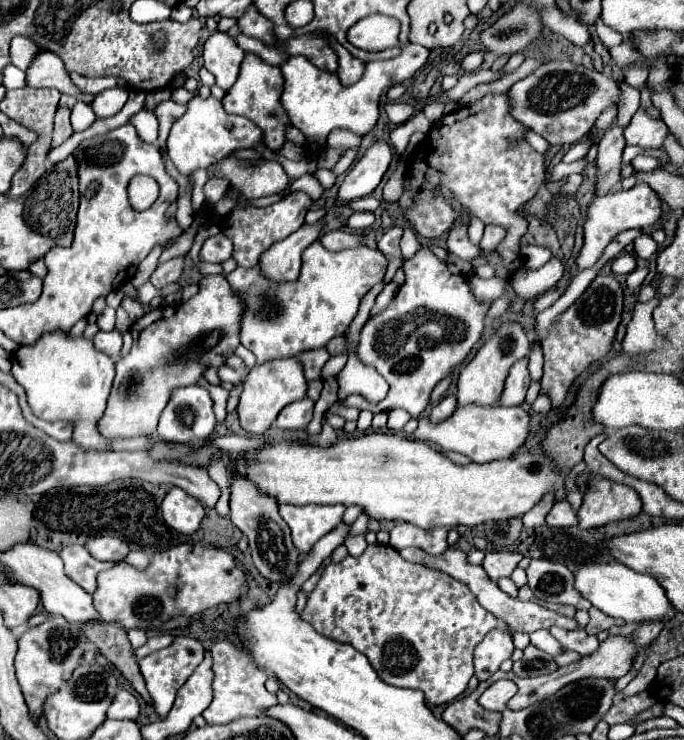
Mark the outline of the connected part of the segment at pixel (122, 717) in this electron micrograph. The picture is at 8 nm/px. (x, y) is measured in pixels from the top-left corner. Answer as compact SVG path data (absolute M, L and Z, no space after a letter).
M120 689L116 693L116 699L114 703L110 705L108 709L108 719L118 719L118 721L136 721L138 715L140 715L140 705L138 705L138 699L128 693L126 689Z

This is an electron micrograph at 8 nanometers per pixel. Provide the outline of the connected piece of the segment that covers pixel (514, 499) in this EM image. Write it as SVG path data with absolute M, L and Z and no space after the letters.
M364 433L358 437L342 437L330 447L320 447L302 441L272 441L256 451L242 451L236 455L236 473L246 475L262 495L274 497L278 505L358 505L362 513L376 521L406 521L422 529L480 525L488 521L508 521L530 511L544 493L554 491L556 501L564 499L564 475L552 471L550 459L542 453L520 453L508 459L490 463L454 465L446 455L432 449L424 441L402 437L396 433Z

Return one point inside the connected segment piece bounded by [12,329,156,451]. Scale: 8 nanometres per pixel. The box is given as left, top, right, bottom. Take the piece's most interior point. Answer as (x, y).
(65, 377)

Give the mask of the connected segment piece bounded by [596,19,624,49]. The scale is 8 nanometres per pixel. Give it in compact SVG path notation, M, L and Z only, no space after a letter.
M600 19L596 21L596 29L598 29L598 35L600 35L602 43L604 43L608 49L612 49L612 47L616 47L616 45L620 45L620 43L624 41L624 37L622 37L618 31L606 27Z

